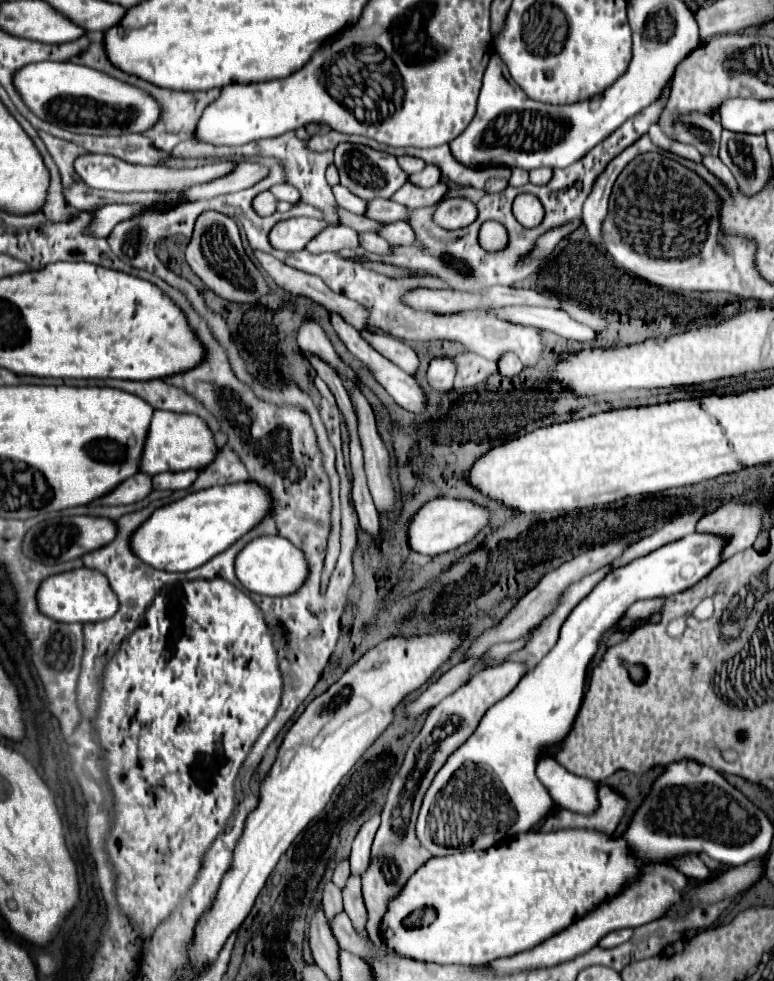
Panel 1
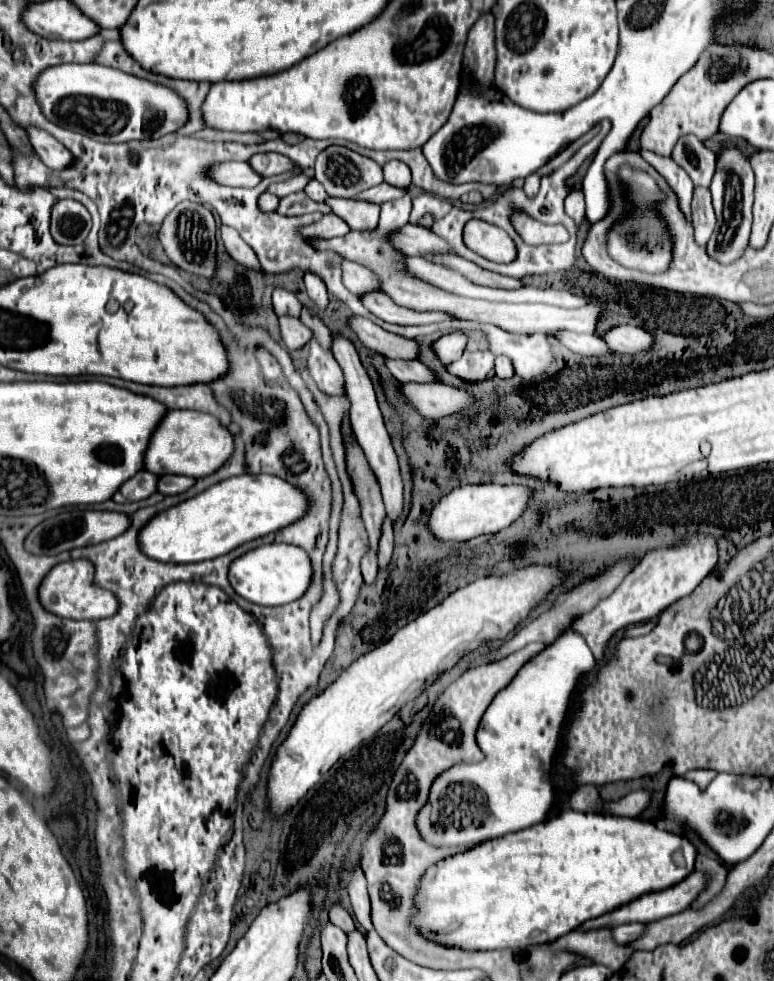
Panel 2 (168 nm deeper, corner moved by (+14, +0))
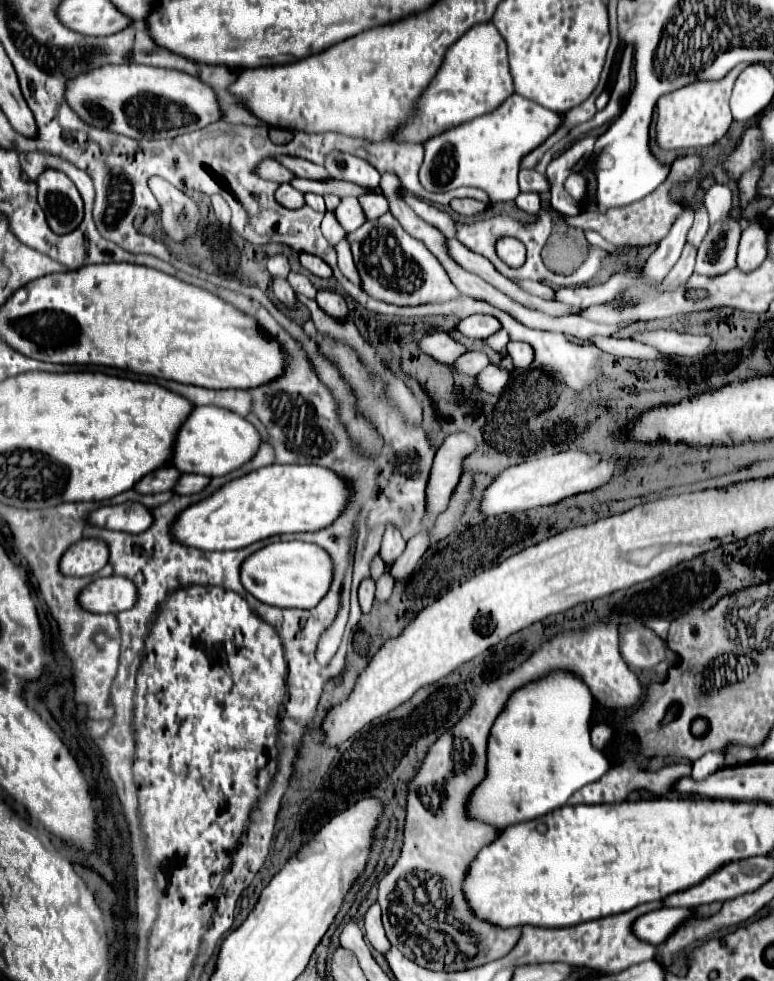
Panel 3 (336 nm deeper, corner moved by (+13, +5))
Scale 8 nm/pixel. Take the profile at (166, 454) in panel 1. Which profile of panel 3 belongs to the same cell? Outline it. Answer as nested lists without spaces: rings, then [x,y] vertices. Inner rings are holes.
[[[195,407],[177,435],[173,465],[181,473],[221,477],[251,461],[259,445],[261,445],[261,435],[257,427],[249,423],[245,417],[221,407]]]

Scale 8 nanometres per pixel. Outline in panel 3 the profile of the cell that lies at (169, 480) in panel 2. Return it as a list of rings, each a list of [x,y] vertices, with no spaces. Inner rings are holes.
[[[185,473],[185,475],[181,475],[181,479],[177,481],[175,491],[181,493],[181,495],[199,493],[199,491],[203,491],[203,489],[209,485],[209,481],[211,481],[211,479],[205,477],[205,475],[189,475],[189,473]]]

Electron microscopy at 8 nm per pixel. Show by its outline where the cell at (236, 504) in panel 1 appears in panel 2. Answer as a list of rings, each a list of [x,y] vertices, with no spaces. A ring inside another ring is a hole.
[[[242,474],[222,480],[204,492],[188,498],[160,514],[156,514],[138,534],[140,550],[158,562],[190,564],[212,560],[240,544],[260,538],[268,532],[302,518],[306,512],[306,496],[288,482],[270,474]]]

